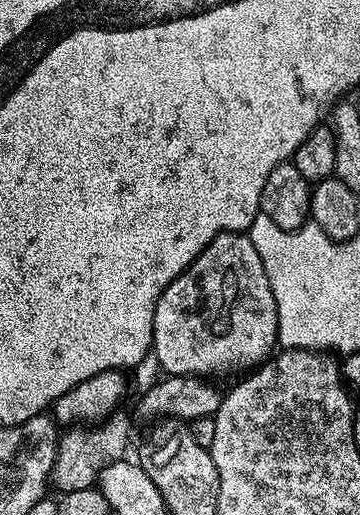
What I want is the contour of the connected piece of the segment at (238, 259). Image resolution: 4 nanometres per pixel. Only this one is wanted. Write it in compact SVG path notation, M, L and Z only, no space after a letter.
M248 233L220 234L207 244L207 248L195 261L159 296L159 304L155 304L155 320L153 321L153 349L152 357L157 357L159 365L165 369L166 375L171 374L196 374L198 376L213 376L209 374L229 374L232 370L248 371L256 368L266 361L274 353L273 346L278 345L277 340L277 309L275 308L275 296L271 292L271 284L267 280L267 272L263 268L263 260L259 260L259 252L255 252L255 244L251 244Z

